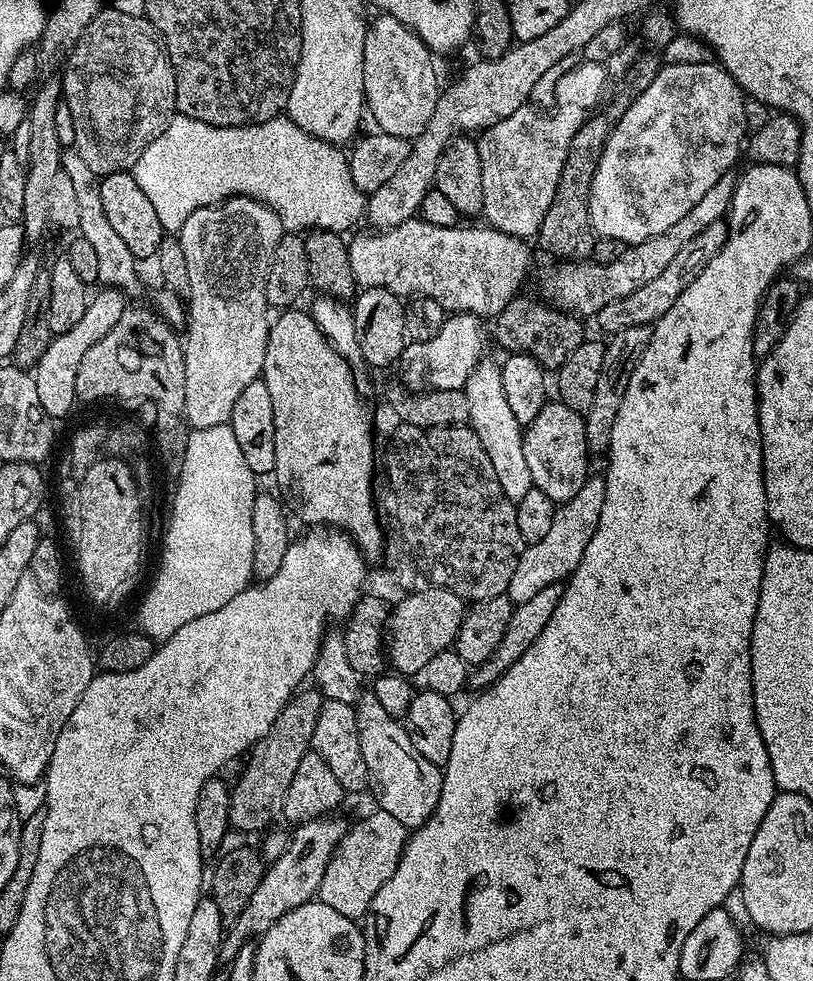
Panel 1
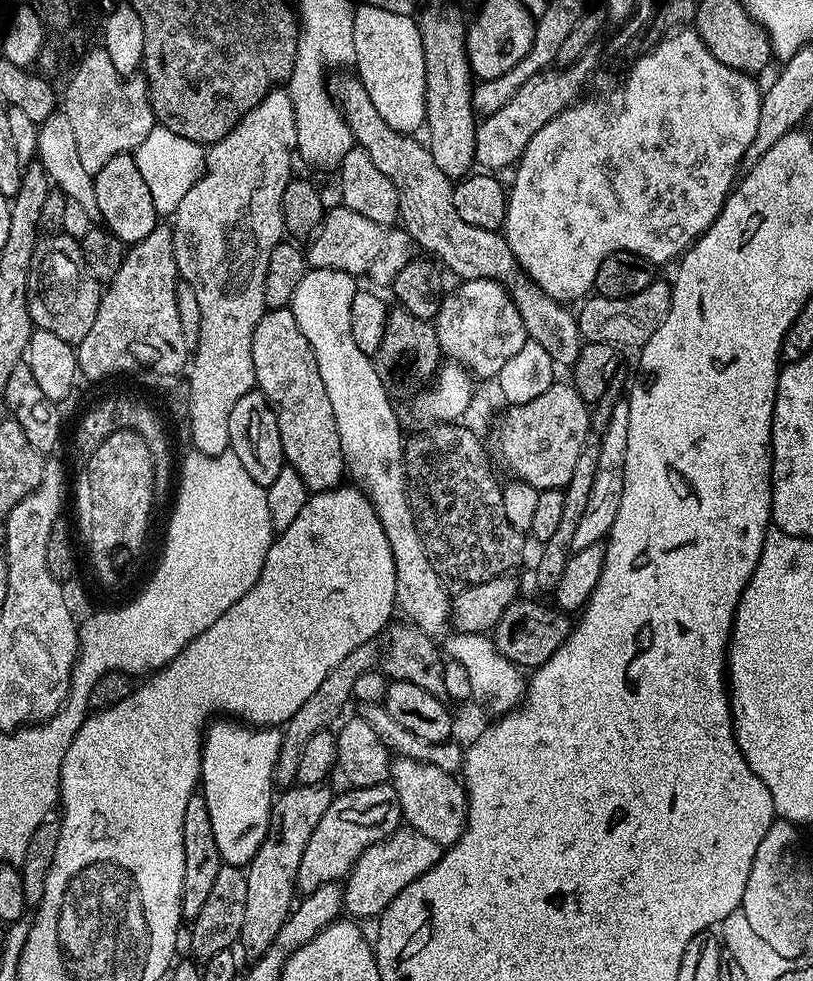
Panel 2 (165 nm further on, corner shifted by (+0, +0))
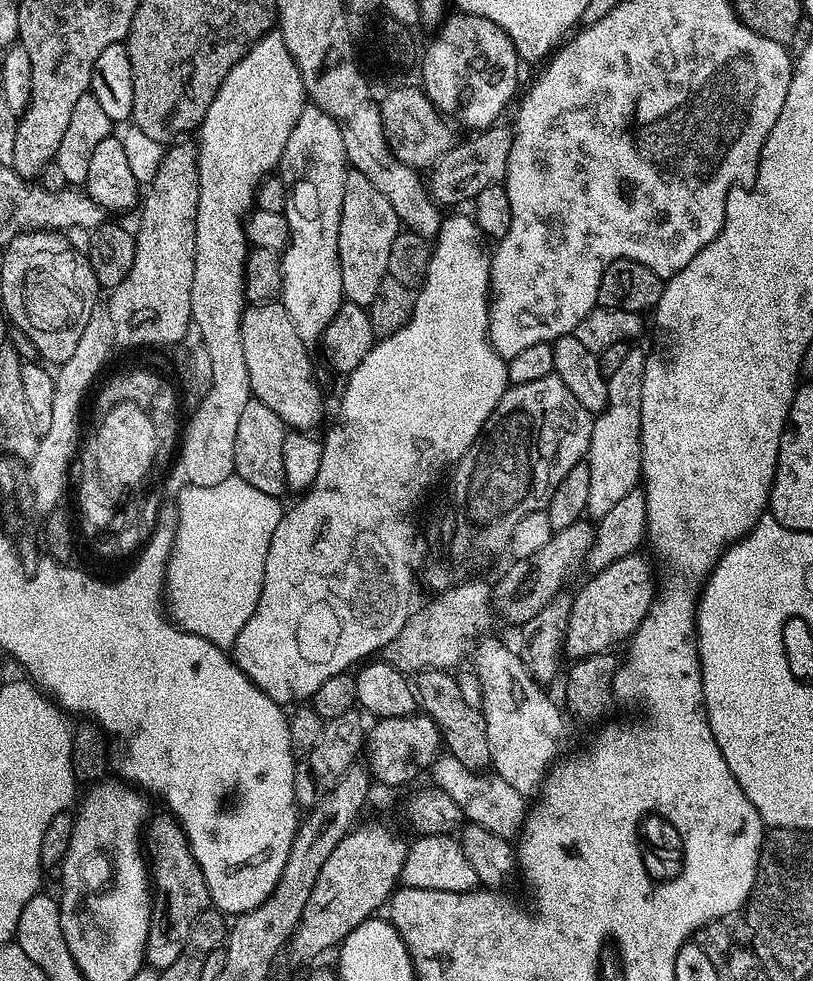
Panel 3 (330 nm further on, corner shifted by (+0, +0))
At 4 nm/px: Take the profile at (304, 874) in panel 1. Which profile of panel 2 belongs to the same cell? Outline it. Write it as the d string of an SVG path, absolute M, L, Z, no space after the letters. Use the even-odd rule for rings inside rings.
M385 782L369 788L349 787L348 792L333 795L330 810L322 814L318 827L310 837L310 843L302 853L302 862L298 865L298 888L307 894L318 890L320 886L343 881L352 871L354 862L370 846L382 842L387 836L393 836L401 827L400 803L398 794L391 783Z

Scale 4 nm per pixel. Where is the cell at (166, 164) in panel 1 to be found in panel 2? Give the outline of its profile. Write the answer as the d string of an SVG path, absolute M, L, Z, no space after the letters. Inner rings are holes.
M159 126L146 134L146 142L139 144L134 155L138 171L146 181L146 186L150 186L150 198L154 198L154 206L160 214L175 213L178 202L182 202L182 198L190 191L190 186L198 182L206 163L205 145L190 138L182 138L182 134L174 134L174 130Z

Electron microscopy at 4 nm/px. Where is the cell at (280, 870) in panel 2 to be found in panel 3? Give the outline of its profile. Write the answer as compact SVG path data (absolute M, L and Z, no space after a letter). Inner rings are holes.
M356 710L338 714L338 718L325 723L322 738L318 738L318 746L299 757L294 774L294 794L301 809L310 810L318 801L326 799L330 790L338 786L349 766L361 759L366 744L366 723L363 719L365 717Z

